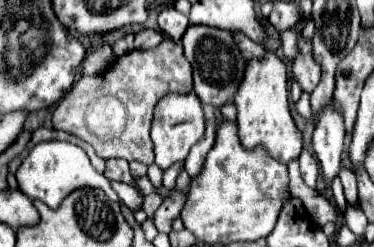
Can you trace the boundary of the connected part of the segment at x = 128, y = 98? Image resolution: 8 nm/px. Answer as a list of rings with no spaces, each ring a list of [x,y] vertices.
[[[169,38],[151,50],[131,50],[119,56],[113,66],[99,76],[79,78],[63,100],[59,100],[53,112],[53,128],[89,142],[101,158],[125,158],[129,162],[139,160],[149,166],[155,160],[149,138],[153,108],[167,92],[191,92],[192,72],[191,64],[183,56],[183,46]]]

